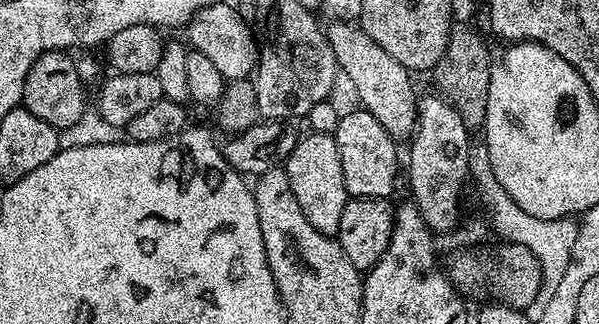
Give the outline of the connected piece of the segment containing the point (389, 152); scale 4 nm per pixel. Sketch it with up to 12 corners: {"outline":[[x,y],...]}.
{"outline":[[345,110],[334,132],[349,196],[396,187],[396,147],[370,112]]}

